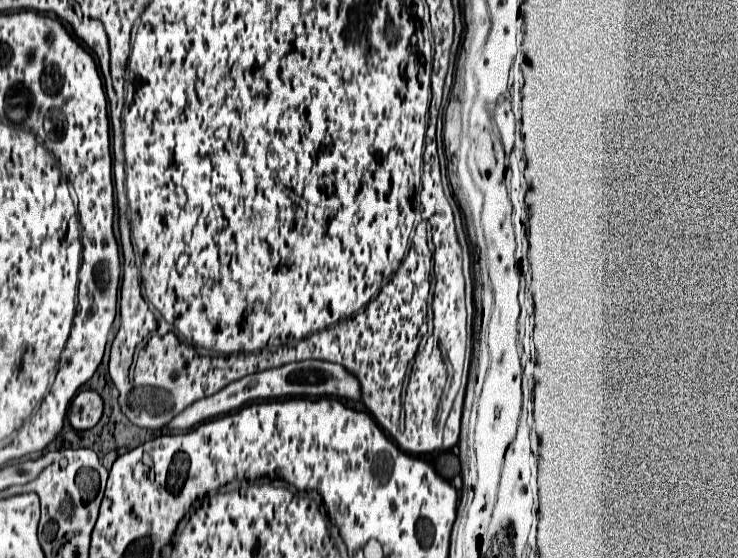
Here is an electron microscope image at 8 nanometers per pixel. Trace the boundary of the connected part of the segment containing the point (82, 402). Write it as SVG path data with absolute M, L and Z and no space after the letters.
M81 391L69 405L67 419L73 429L91 429L103 413L103 401L95 391Z

